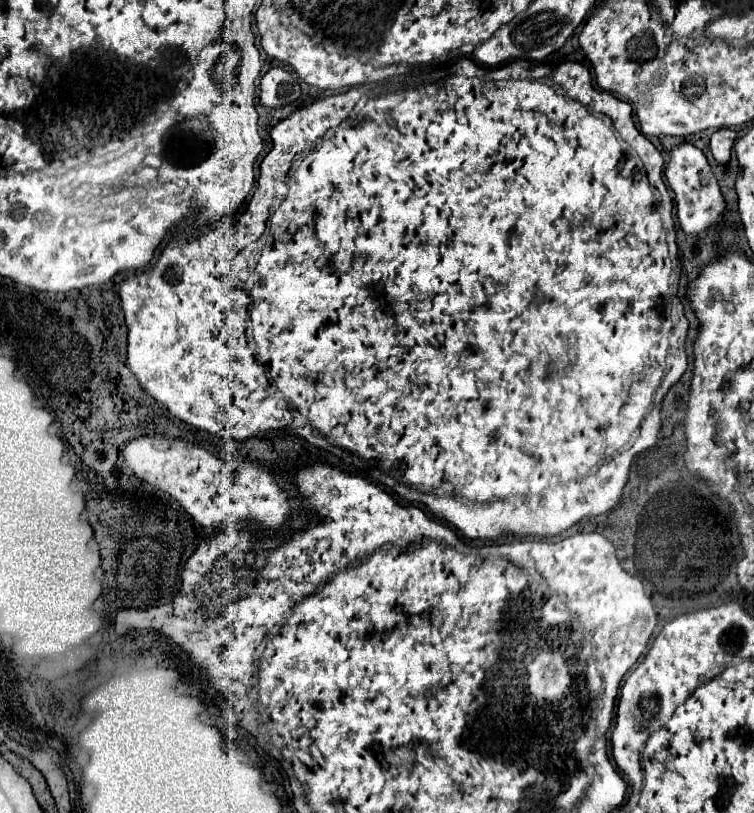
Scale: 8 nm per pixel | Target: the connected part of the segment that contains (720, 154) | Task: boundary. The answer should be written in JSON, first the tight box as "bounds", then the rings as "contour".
{"bounds":[711,128,737,164],"contour":[[[721,128],[711,136],[711,154],[719,164],[729,162],[735,138],[737,138],[737,134],[733,130],[729,130],[729,128]]]}

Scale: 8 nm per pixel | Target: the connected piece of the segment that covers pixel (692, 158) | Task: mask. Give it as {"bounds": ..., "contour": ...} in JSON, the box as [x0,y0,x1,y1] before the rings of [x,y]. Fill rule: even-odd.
{"bounds":[665,144,725,238],"contour":[[[681,144],[671,152],[671,162],[665,168],[665,178],[669,188],[675,192],[677,220],[685,234],[695,238],[705,238],[707,232],[717,224],[725,210],[725,198],[719,190],[715,174],[705,158],[705,154],[693,144]]]}

